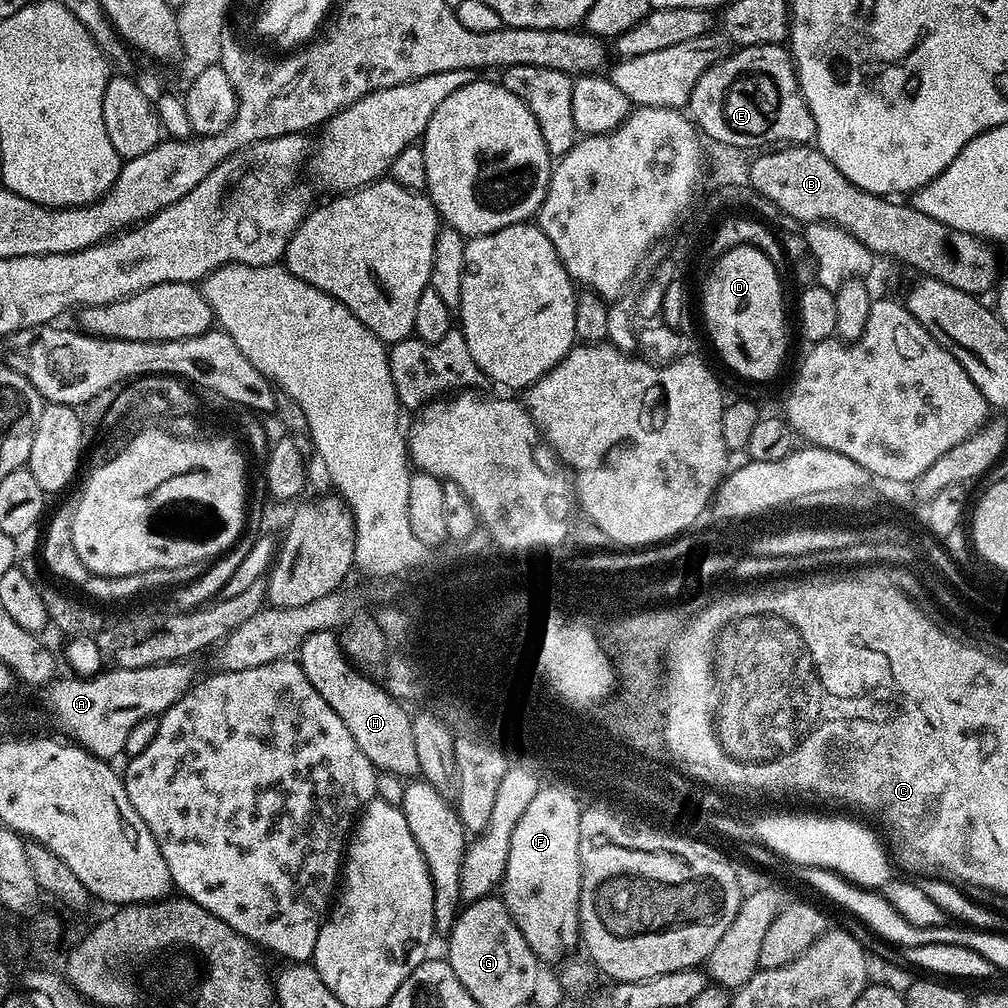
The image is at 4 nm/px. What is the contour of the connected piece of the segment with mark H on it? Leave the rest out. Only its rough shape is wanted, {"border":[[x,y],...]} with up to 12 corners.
{"border":[[335,631],[300,668],[380,772],[419,773],[412,716],[351,663]]}

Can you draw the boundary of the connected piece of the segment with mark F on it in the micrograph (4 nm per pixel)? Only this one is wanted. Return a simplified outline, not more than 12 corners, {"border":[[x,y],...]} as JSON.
{"border":[[542,786],[502,899],[537,960],[580,938],[582,803]]}

